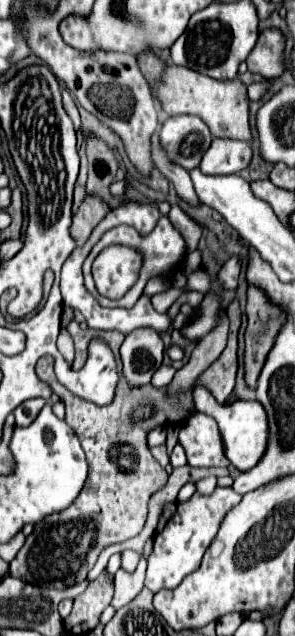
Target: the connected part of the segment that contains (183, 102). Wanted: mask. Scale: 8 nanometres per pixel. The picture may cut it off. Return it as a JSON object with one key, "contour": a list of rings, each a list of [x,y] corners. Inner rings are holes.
{"contour":[[[167,66],[167,72],[163,72],[163,80],[159,80],[159,88],[155,88],[155,98],[161,104],[161,110],[167,116],[177,114],[193,114],[199,116],[211,130],[213,138],[233,138],[233,140],[245,140],[251,142],[251,128],[249,128],[249,106],[247,106],[247,86],[235,78],[235,80],[213,80],[209,76],[203,76],[195,70],[189,70],[185,66]]]}

